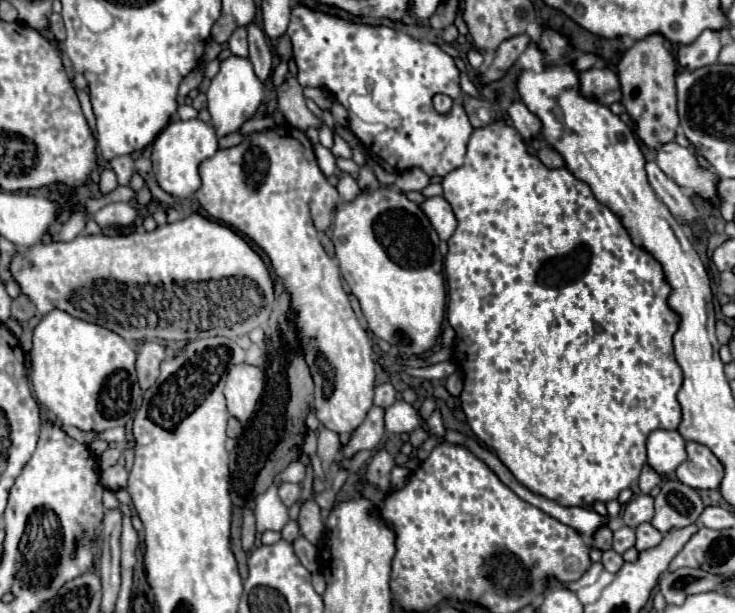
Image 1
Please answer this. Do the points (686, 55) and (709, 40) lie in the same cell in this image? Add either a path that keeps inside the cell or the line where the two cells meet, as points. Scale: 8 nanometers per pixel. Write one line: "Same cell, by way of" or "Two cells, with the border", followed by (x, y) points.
Same cell, by way of (697, 47)

